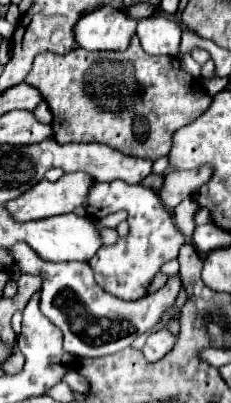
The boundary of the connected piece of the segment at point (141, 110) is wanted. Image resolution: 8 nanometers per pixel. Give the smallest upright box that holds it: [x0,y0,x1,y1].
[26,36,212,162]

